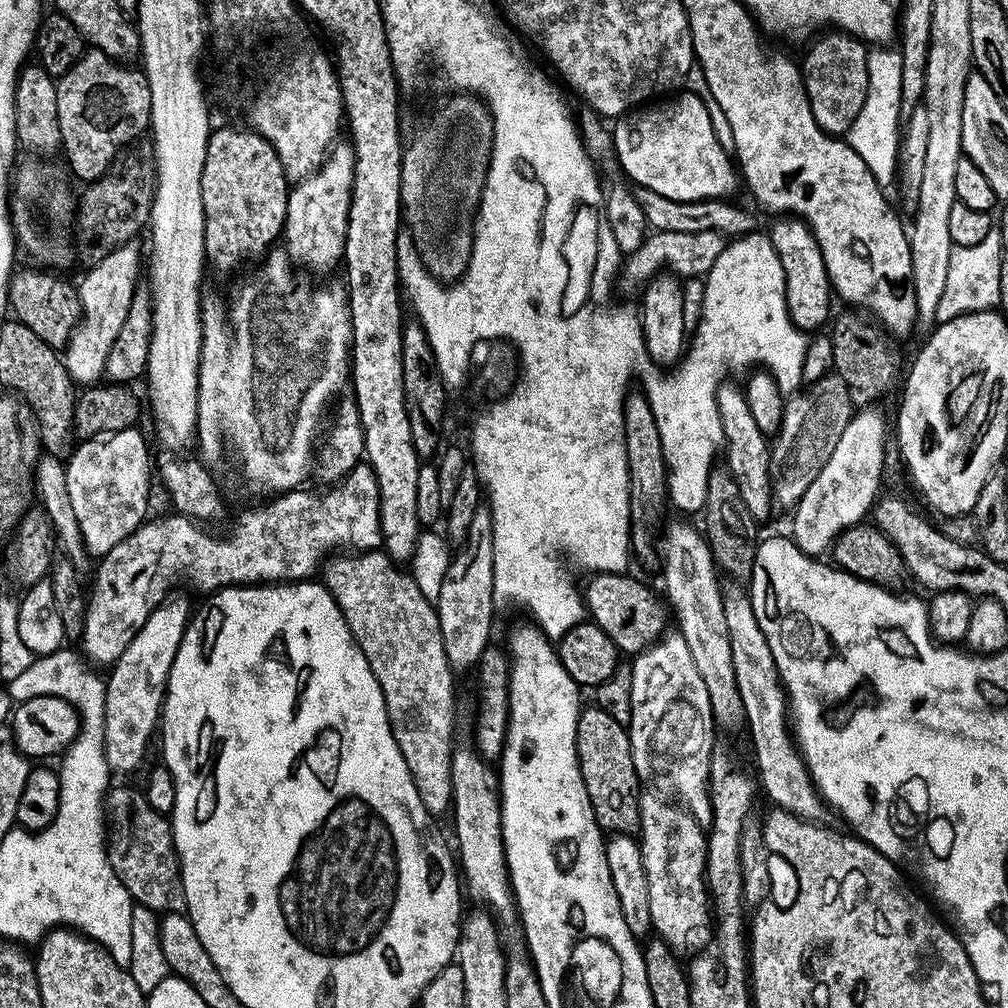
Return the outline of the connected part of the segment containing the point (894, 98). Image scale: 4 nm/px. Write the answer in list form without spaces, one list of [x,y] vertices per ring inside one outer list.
[[[880,46],[869,51],[868,69],[870,70],[870,86],[866,94],[866,102],[862,106],[862,114],[854,118],[854,126],[850,126],[846,143],[850,145],[866,162],[870,174],[882,186],[888,186],[898,176],[898,157],[900,154],[900,138],[902,121],[899,102],[902,98],[902,56],[895,47]]]

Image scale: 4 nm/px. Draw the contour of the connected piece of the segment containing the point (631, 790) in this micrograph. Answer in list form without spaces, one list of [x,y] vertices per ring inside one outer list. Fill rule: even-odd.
[[[581,707],[576,727],[576,753],[580,755],[582,782],[601,829],[608,834],[635,833],[640,827],[642,778],[634,766],[627,727],[616,722],[605,709]]]

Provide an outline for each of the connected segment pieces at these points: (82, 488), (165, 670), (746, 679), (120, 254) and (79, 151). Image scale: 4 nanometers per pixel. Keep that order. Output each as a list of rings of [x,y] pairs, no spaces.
[[[133,426],[126,430],[111,433],[101,442],[94,438],[81,441],[73,449],[71,456],[65,463],[66,487],[70,503],[76,515],[78,526],[80,526],[84,545],[86,545],[88,554],[93,557],[104,556],[147,519],[152,454],[148,452],[145,436],[138,429],[139,427]]]
[[[169,595],[167,598],[169,600],[164,600],[155,605],[149,611],[148,617],[146,618],[146,622],[142,626],[142,630],[138,630],[138,634],[134,634],[134,638],[130,642],[130,646],[126,646],[126,650],[118,659],[116,659],[116,663],[111,665],[110,671],[112,673],[107,673],[106,676],[106,722],[104,723],[104,757],[106,758],[106,762],[108,763],[109,769],[113,773],[116,772],[132,772],[136,767],[139,766],[140,763],[144,760],[144,754],[148,750],[148,742],[153,741],[154,733],[157,731],[158,725],[160,723],[160,709],[164,707],[164,690],[168,683],[168,675],[170,674],[170,670],[174,666],[174,658],[178,654],[178,646],[182,642],[182,638],[184,637],[184,631],[188,629],[188,621],[190,619],[190,607],[188,608],[188,600],[184,596],[172,596]]]
[[[728,582],[721,587],[722,610],[726,610],[726,630],[730,634],[730,656],[734,662],[734,678],[738,682],[738,694],[742,694],[744,719],[748,736],[752,739],[752,752],[756,755],[755,775],[759,787],[773,800],[782,812],[794,814],[800,820],[823,821],[826,805],[816,791],[804,758],[800,755],[793,733],[790,731],[790,705],[788,693],[780,681],[774,654],[770,654],[770,642],[758,626],[749,589],[740,582]]]
[[[135,243],[123,244],[110,254],[95,261],[92,269],[78,280],[80,306],[82,315],[68,343],[62,352],[62,359],[66,370],[73,382],[80,386],[92,386],[96,380],[105,375],[107,356],[114,346],[118,332],[126,321],[126,314],[130,311],[131,300],[134,298],[140,278],[140,252]]]
[[[85,51],[80,61],[64,76],[56,80],[58,90],[58,126],[62,126],[62,156],[68,159],[67,167],[71,175],[83,182],[91,182],[107,174],[116,157],[140,136],[149,131],[152,115],[150,114],[150,86],[139,67],[114,60],[105,52]]]

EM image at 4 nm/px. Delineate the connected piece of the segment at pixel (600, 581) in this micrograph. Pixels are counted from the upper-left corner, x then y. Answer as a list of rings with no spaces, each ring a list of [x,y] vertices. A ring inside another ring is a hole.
[[[601,572],[589,580],[592,581],[588,589],[585,587],[582,592],[587,615],[614,641],[621,653],[643,652],[665,635],[664,623],[670,620],[665,601],[659,595],[656,597],[642,581],[635,580],[632,574],[618,572]]]

